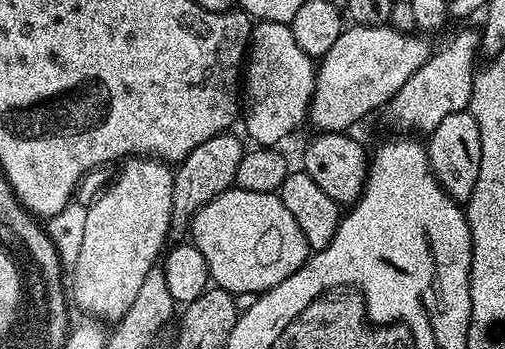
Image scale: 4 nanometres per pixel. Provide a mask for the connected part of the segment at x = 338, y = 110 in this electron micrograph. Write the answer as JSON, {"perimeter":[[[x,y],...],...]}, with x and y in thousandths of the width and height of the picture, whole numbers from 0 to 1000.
{"perimeter":[[[772,74],[685,77],[626,186],[628,235],[610,352],[620,352],[628,378],[683,378],[745,309],[760,312],[790,246],[848,178],[853,135],[840,112],[848,115],[840,100],[802,100]]]}

